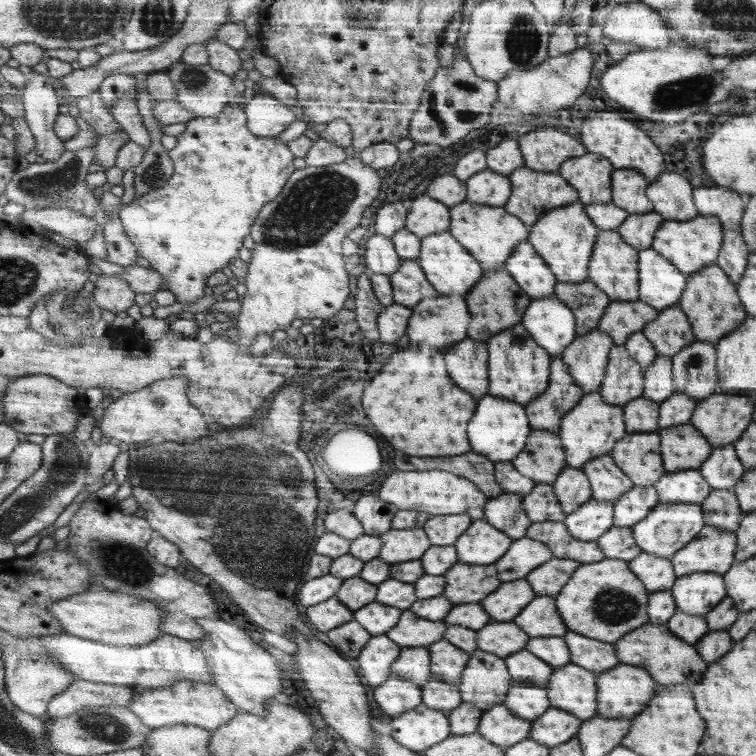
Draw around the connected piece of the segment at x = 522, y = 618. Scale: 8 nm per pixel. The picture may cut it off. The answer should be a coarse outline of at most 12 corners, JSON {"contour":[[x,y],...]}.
{"contour":[[536,596],[516,616],[531,638],[563,637],[569,629],[554,598]]}

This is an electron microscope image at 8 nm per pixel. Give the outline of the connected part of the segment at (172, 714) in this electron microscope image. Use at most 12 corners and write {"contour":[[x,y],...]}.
{"contour":[[215,684],[141,689],[144,724],[219,730],[240,709]]}

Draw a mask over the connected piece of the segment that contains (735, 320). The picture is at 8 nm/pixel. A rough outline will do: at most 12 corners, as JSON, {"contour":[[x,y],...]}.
{"contour":[[718,262],[688,278],[678,306],[714,344],[748,315]]}

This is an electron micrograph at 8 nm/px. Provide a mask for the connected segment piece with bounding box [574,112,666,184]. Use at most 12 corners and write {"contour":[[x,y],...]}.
{"contour":[[612,112],[580,124],[589,153],[650,184],[666,170],[660,150]]}

